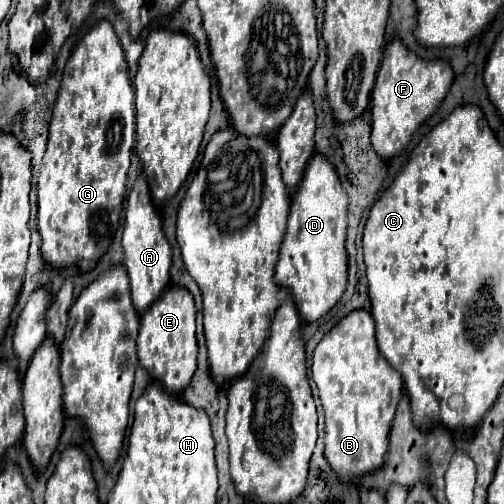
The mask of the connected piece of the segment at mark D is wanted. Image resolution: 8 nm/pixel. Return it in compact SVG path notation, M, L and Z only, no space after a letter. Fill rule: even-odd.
M320 154L308 162L308 172L292 196L288 228L276 264L274 280L278 286L290 290L296 300L296 308L306 322L316 322L342 298L348 280L348 254L344 248L346 240L346 212L348 198L340 186L334 166Z

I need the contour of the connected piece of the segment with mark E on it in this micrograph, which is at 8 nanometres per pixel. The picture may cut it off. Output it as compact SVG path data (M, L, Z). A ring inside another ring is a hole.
M170 286L162 296L142 314L138 332L138 362L154 378L162 382L162 388L170 396L178 396L192 380L196 370L196 334L194 334L194 298L186 288Z

